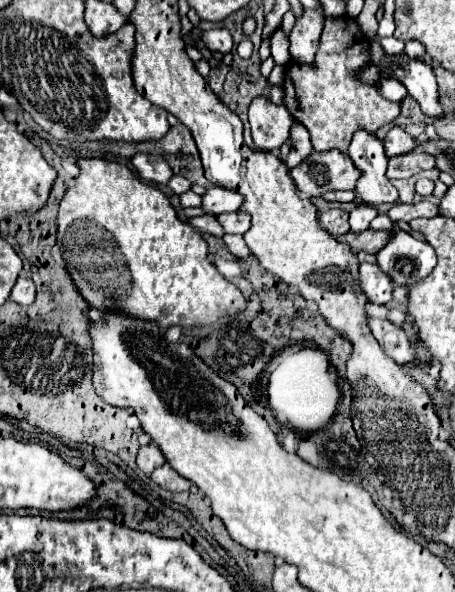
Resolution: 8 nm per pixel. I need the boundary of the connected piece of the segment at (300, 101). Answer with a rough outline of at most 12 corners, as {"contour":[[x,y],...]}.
{"contour":[[326,18],[312,66],[284,66],[284,106],[314,150],[346,152],[400,114],[368,38]]}

